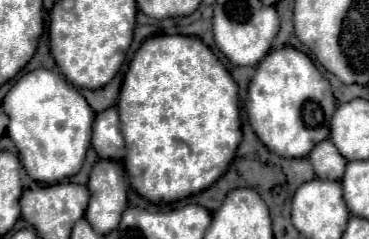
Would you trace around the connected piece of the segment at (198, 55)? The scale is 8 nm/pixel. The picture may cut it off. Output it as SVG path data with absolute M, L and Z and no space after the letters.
M148 37L130 61L116 107L126 141L128 181L156 205L208 189L228 169L242 141L238 85L198 37Z

